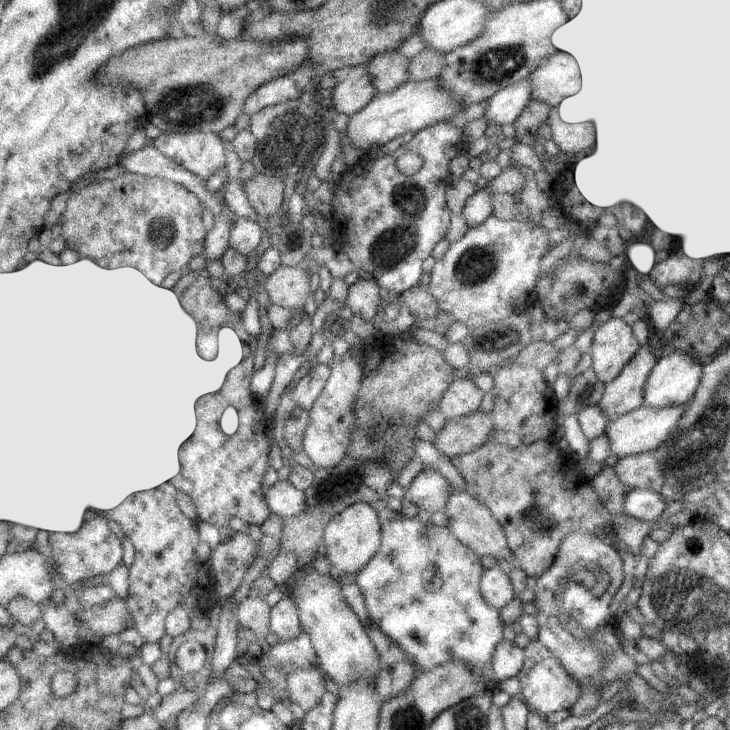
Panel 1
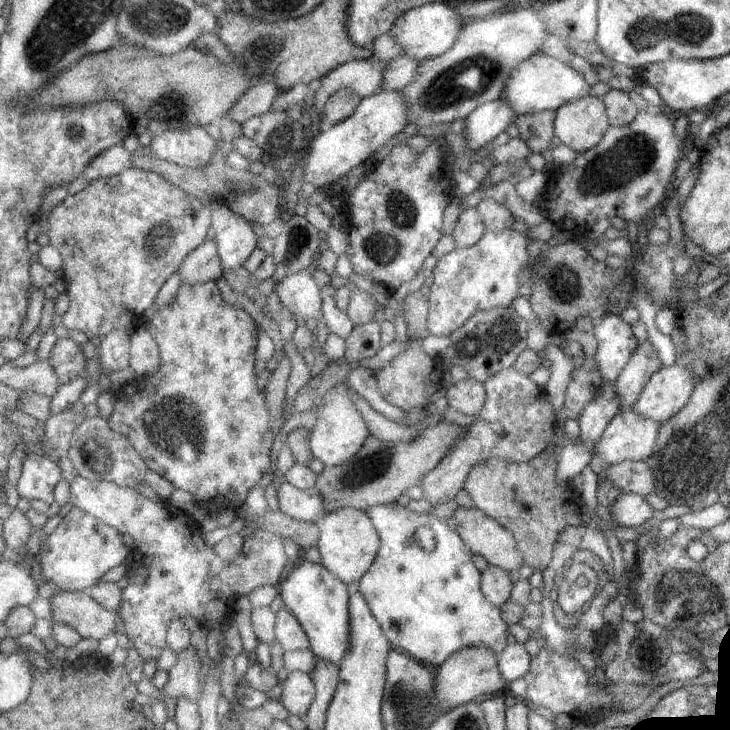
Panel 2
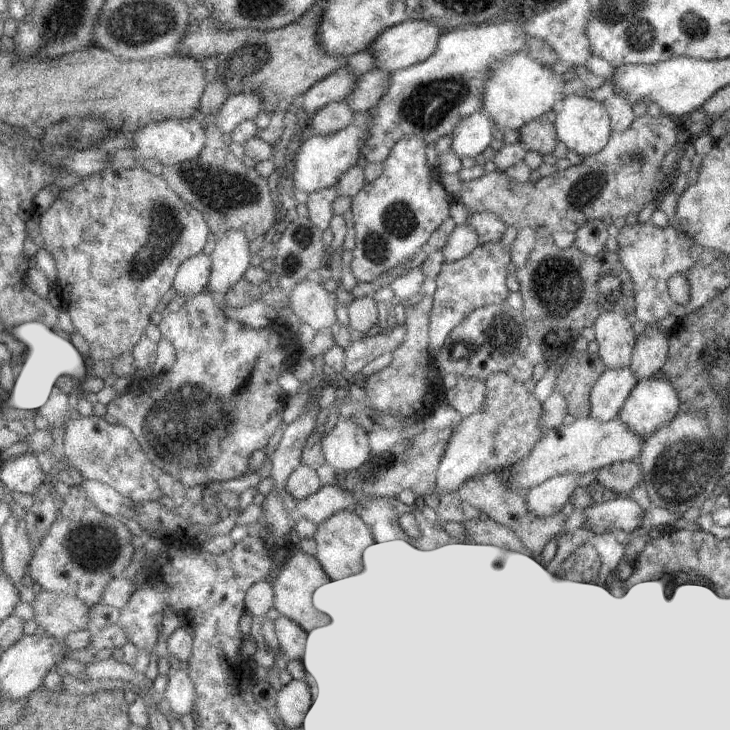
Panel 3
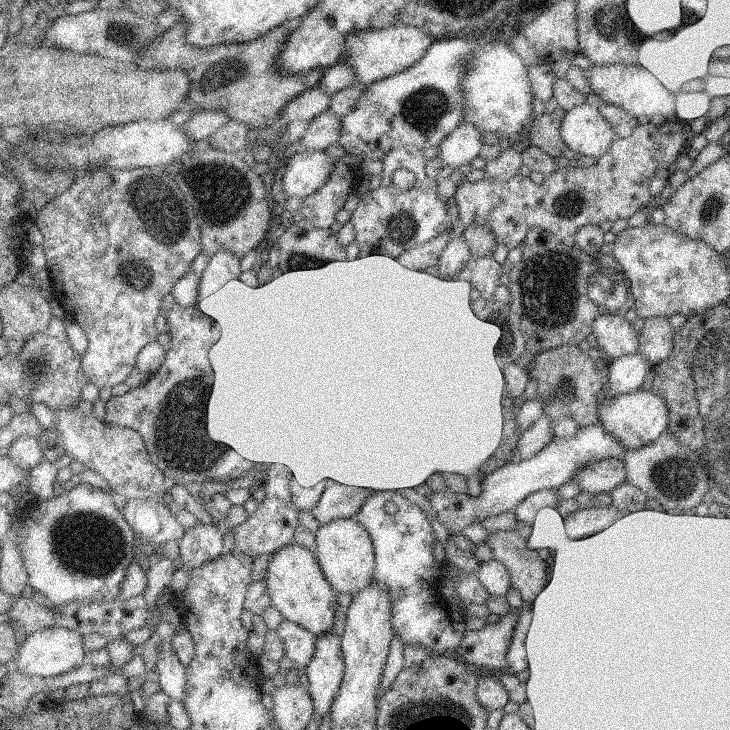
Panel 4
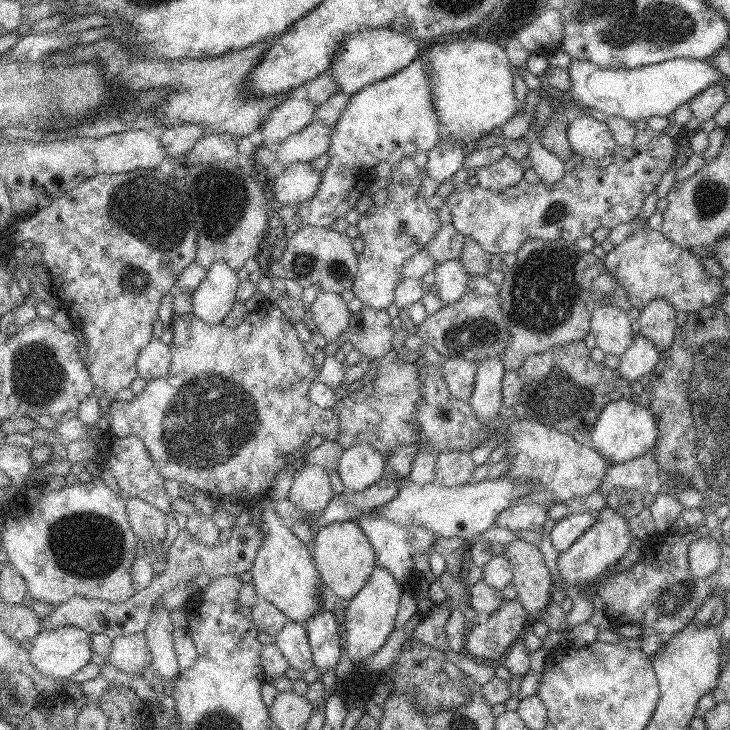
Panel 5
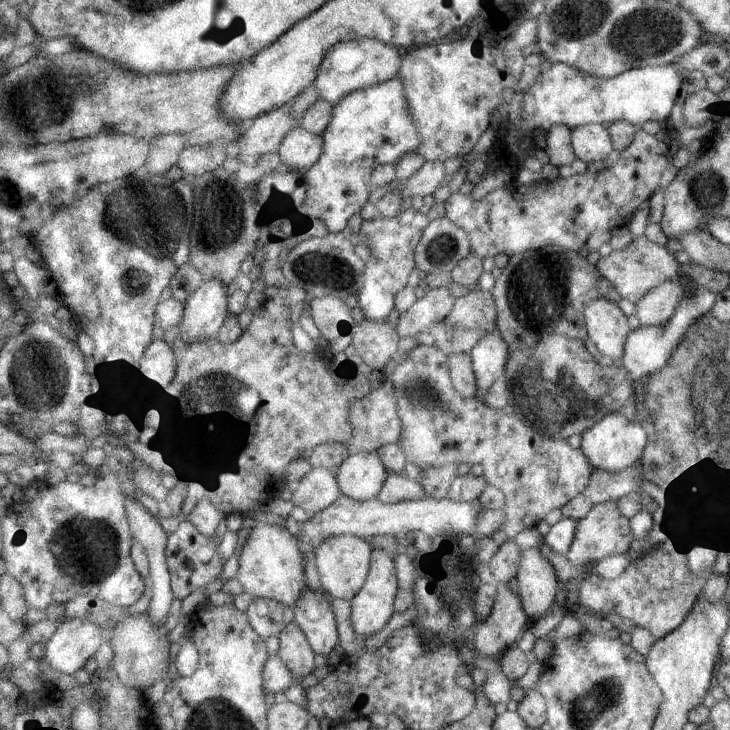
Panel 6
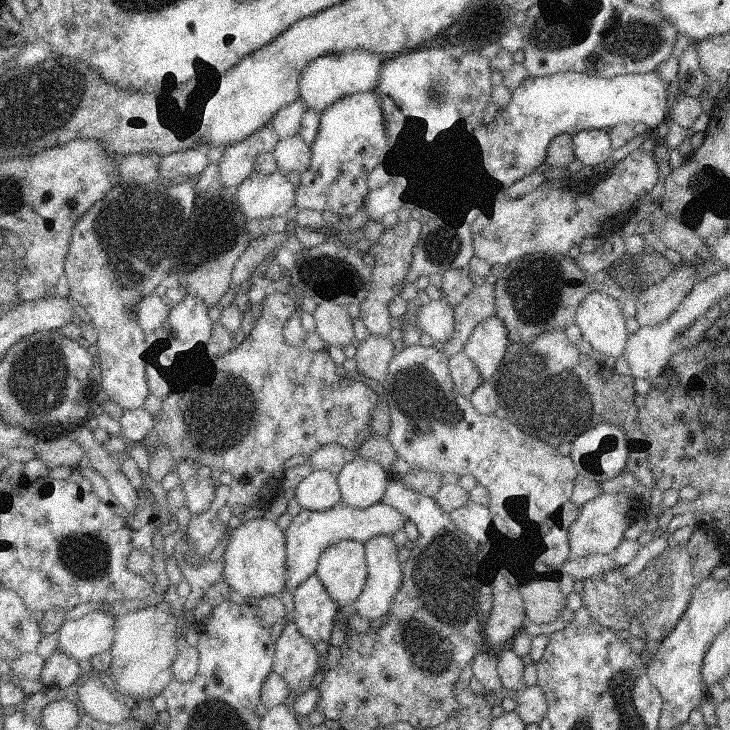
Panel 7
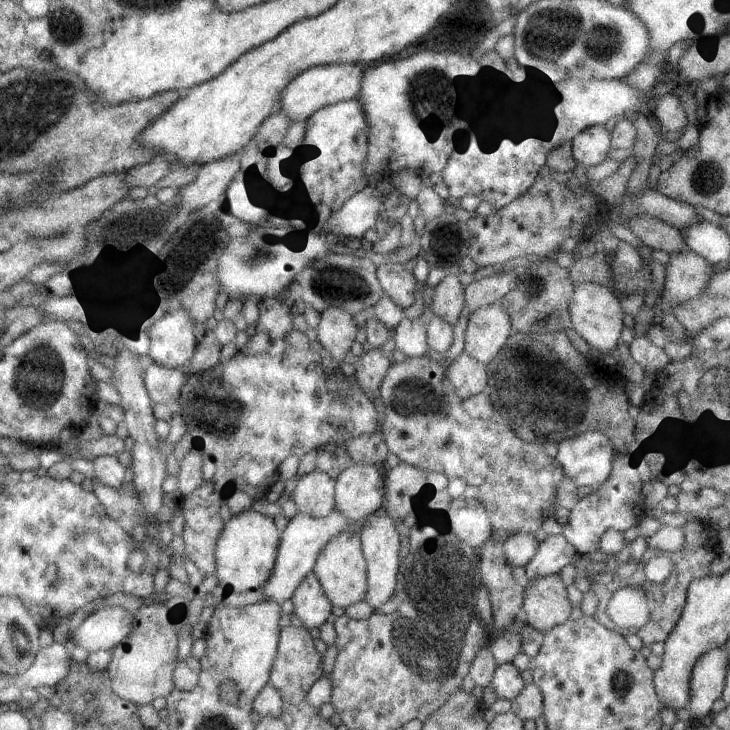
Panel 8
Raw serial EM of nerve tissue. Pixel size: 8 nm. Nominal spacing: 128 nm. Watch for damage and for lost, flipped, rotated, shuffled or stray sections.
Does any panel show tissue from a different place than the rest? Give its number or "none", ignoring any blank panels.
none

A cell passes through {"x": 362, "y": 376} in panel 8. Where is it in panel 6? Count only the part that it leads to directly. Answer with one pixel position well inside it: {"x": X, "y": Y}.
{"x": 377, "y": 344}

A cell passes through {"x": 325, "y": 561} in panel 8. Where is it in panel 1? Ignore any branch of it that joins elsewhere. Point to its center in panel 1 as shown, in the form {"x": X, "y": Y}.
{"x": 351, "y": 540}

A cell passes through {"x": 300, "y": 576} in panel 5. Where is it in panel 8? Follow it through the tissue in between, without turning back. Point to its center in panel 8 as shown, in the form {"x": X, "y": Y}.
{"x": 247, "y": 555}

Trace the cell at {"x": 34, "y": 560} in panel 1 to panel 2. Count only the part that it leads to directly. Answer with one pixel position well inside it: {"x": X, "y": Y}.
{"x": 10, "y": 586}

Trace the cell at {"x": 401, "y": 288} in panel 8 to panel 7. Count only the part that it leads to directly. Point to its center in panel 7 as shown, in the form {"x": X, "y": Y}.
{"x": 447, "y": 245}

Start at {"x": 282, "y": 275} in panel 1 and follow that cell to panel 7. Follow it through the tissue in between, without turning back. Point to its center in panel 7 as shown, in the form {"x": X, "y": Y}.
{"x": 335, "y": 323}

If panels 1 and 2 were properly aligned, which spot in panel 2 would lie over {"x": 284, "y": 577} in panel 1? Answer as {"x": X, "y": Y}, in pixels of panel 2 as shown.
{"x": 284, "y": 577}

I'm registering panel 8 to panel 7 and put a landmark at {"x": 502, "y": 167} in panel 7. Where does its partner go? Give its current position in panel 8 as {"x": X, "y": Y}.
{"x": 502, "y": 167}

